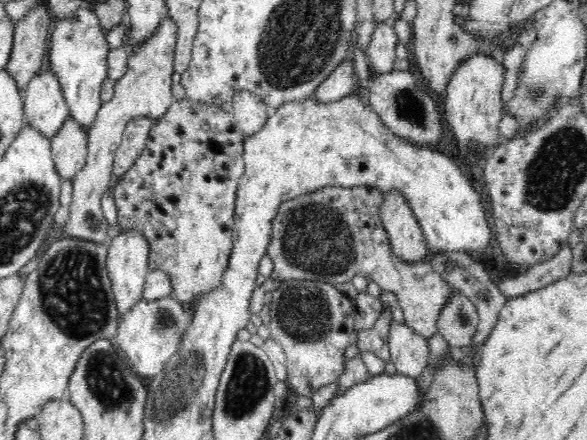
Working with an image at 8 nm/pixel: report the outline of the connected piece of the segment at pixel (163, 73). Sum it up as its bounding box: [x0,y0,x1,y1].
[63,17,176,245]

